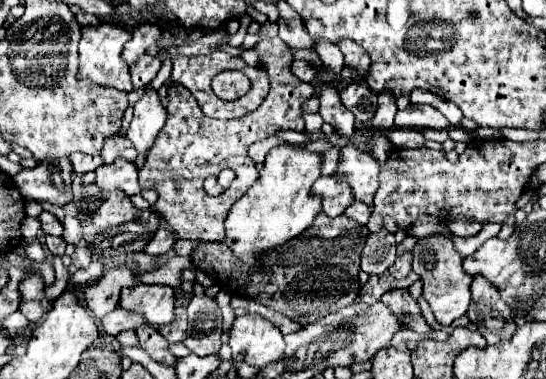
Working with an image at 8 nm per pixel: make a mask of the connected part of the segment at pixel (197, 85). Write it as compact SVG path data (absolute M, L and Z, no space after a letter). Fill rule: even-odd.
M214 51L214 53L210 53L210 55L200 55L200 57L174 57L174 59L172 59L172 65L174 65L174 69L172 69L172 81L184 85L184 87L196 97L196 101L198 101L200 109L204 111L204 115L216 117L216 119L242 117L242 115L254 111L256 107L262 105L262 101L266 99L268 89L270 89L268 79L262 77L262 71L260 71L260 69L252 69L252 71L248 73L252 87L250 87L250 91L248 91L244 97L240 97L240 99L236 99L236 101L222 101L220 97L216 97L214 91L212 91L212 87L210 87L212 77L214 77L216 73L224 71L224 69L244 69L244 67L246 67L246 63L244 63L240 57L230 57L228 53L220 53L220 51Z

